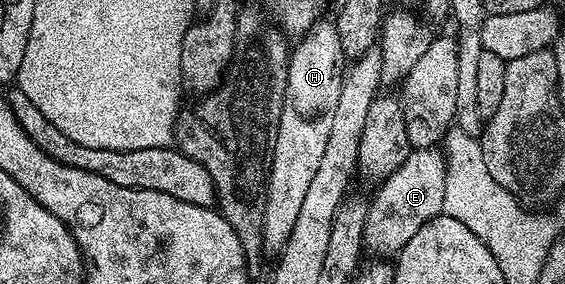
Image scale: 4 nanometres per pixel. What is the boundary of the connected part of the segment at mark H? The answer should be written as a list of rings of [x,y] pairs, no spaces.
[[[332,21],[315,23],[291,48],[288,57],[286,93],[282,101],[282,117],[278,121],[278,137],[274,141],[272,168],[269,169],[265,193],[265,219],[262,221],[264,251],[279,253],[290,240],[291,230],[301,212],[306,189],[318,172],[326,141],[338,106],[339,91],[345,76],[340,62],[346,56],[338,41],[336,24]]]

